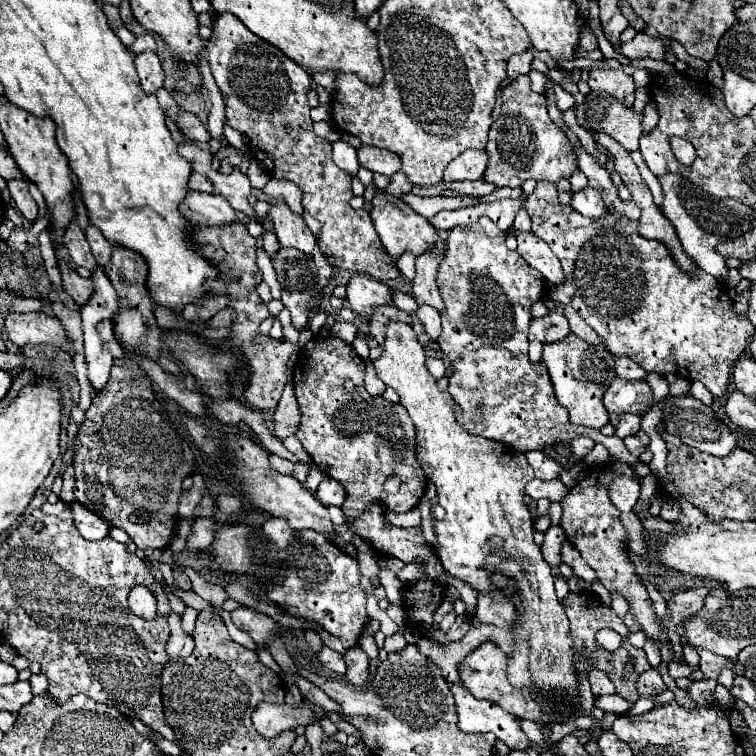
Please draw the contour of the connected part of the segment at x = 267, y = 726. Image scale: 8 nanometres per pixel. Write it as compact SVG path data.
M307 701L301 705L273 705L259 703L253 711L253 725L263 737L277 737L285 729L295 729L297 725L309 725L317 717Z

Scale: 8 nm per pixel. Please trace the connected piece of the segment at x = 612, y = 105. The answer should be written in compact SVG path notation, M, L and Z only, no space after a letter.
M591 91L581 105L577 105L577 121L587 131L605 131L615 141L619 141L627 151L639 149L639 137L643 135L643 113L635 113L633 105L623 105L617 97L603 91Z

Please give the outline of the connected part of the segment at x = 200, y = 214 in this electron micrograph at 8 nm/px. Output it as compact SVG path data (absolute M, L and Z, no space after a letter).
M189 189L179 211L195 225L223 225L235 221L235 209L231 209L219 193L199 193Z

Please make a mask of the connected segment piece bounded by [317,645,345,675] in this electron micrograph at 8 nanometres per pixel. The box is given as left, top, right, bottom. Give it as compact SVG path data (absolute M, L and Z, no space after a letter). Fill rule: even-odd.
M323 645L321 647L321 651L317 653L317 659L321 661L321 665L323 667L327 667L327 669L331 669L331 671L335 671L335 673L345 673L345 663L343 663L343 657L337 653L337 651L333 651L333 649L329 649L327 645Z

